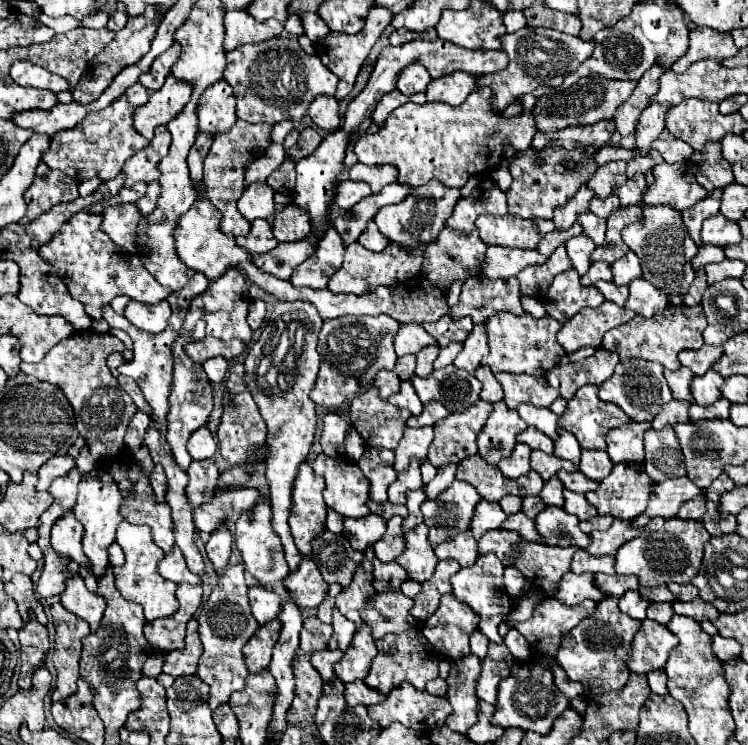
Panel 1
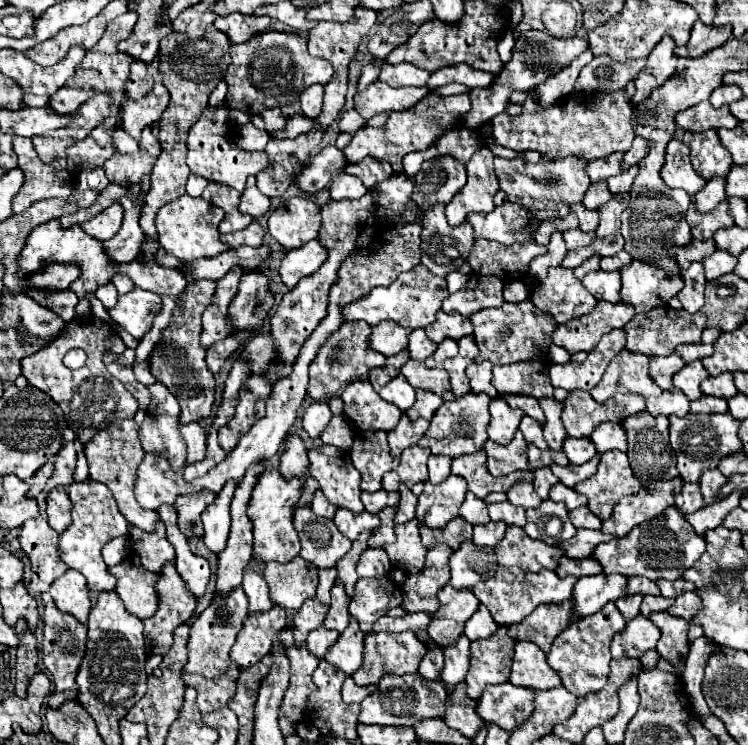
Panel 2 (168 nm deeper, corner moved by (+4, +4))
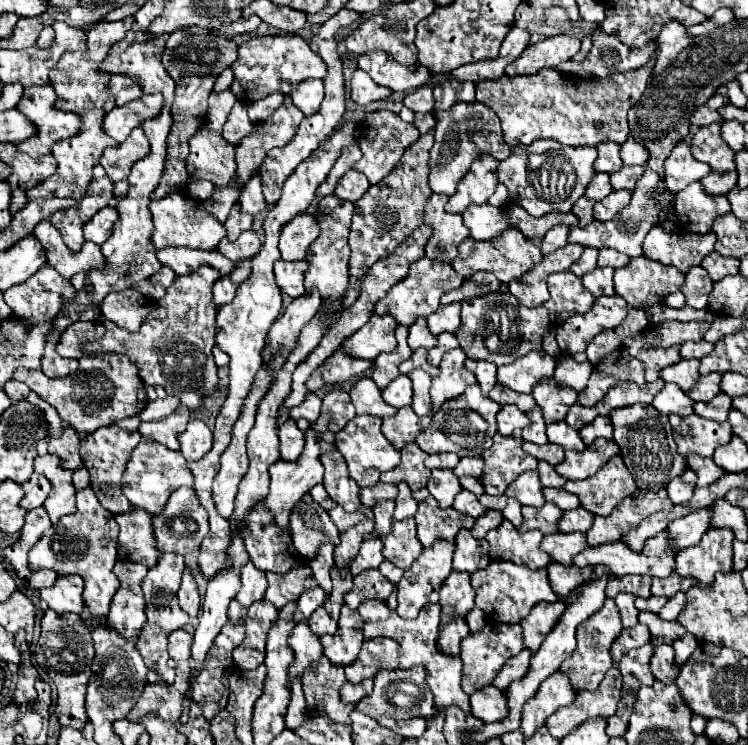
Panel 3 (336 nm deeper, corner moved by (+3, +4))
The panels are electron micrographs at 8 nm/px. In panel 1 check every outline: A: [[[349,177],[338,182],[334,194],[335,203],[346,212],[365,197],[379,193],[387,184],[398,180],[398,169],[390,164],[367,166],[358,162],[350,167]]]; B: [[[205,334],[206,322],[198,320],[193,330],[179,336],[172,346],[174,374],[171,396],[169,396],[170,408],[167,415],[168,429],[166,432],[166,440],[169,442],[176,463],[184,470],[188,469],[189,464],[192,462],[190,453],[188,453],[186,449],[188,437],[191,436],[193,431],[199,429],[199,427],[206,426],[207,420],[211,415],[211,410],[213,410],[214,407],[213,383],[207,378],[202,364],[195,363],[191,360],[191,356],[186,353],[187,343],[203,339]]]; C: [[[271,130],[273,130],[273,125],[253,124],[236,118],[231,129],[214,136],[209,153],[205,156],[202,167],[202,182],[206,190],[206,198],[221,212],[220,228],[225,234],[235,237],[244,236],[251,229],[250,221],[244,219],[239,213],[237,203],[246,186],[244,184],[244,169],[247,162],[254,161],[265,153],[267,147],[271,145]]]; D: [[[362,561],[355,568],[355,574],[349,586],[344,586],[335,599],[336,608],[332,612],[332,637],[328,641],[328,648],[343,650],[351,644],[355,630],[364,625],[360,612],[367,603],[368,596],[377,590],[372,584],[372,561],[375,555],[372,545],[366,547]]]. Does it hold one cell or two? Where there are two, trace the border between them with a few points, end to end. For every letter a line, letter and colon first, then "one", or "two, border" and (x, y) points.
A: two, border (350, 178), (362, 180), (372, 193)
B: one
C: one
D: two, border (336, 607), (347, 618), (358, 627)

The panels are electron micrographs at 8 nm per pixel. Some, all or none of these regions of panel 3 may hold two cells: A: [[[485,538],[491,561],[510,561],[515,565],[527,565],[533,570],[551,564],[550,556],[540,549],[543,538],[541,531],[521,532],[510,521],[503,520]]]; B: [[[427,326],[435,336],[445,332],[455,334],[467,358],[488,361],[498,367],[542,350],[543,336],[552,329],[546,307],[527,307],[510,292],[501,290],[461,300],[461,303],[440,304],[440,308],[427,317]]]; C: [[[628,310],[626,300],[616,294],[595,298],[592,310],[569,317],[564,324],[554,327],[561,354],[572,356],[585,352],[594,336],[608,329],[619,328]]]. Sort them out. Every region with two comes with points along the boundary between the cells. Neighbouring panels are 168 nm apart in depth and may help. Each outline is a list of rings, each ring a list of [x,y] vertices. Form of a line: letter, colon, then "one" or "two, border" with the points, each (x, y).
A: one
B: two, border (461, 303), (460, 321), (459, 326), (454, 331), (455, 333)
C: one

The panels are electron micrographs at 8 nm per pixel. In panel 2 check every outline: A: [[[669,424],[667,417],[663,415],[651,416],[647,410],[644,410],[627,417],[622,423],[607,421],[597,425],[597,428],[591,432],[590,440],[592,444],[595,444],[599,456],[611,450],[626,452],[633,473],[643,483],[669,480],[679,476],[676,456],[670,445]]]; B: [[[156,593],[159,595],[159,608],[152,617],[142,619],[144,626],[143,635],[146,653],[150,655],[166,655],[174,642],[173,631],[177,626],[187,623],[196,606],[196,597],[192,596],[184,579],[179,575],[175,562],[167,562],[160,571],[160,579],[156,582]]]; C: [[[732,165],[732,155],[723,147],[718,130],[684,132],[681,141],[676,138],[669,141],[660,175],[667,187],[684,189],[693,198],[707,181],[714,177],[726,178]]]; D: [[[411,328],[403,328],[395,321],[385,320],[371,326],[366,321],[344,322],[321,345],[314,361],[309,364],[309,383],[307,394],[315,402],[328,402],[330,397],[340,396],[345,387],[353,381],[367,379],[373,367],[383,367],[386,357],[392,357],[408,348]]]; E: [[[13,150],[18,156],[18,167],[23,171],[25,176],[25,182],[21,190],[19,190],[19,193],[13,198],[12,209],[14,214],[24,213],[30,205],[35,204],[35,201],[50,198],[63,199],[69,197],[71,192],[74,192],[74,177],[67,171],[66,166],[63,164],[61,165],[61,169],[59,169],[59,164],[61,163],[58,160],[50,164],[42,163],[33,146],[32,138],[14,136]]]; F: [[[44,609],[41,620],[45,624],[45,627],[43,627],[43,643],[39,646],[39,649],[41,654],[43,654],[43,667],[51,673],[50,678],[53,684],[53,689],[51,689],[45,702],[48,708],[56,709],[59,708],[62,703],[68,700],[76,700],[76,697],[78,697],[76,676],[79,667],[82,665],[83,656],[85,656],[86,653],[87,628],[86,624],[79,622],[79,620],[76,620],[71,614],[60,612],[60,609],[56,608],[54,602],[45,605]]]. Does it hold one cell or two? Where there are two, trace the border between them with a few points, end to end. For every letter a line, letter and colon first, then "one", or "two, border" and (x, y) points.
A: two, border (622, 423), (622, 427), (627, 435), (626, 452)
B: one
C: two, border (682, 140), (689, 150), (688, 157), (691, 166), (706, 181)
D: two, border (372, 326), (368, 343), (385, 358)
E: one
F: one

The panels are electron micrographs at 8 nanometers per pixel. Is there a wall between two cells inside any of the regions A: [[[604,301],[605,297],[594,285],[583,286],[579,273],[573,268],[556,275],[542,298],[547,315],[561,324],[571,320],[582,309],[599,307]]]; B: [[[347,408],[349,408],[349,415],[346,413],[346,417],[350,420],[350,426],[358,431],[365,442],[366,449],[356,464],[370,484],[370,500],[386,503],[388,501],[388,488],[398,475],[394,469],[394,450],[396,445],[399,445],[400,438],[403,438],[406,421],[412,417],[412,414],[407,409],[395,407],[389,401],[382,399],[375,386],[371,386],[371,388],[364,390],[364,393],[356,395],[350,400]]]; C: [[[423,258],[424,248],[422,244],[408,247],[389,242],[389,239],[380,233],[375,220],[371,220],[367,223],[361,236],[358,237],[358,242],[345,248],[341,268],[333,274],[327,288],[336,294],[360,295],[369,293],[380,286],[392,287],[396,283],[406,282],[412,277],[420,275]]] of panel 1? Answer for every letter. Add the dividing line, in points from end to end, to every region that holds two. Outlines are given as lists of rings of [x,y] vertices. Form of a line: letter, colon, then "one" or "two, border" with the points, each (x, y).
A: one
B: two, border (366, 446), (385, 446), (393, 450)
C: two, border (358, 241), (365, 248), (374, 252), (381, 250), (389, 242)

